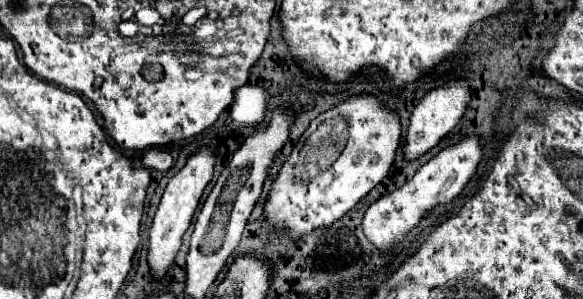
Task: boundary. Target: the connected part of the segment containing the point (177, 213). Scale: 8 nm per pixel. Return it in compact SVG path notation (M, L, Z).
M201 148L197 150L193 156L189 156L187 164L181 168L179 174L175 174L165 192L163 192L163 200L159 202L157 214L153 218L153 226L149 230L149 252L147 252L147 266L149 266L149 274L153 280L161 280L165 276L165 272L169 270L169 266L173 264L179 248L181 248L181 238L185 234L185 230L191 224L191 218L195 214L195 208L199 204L199 198L205 190L205 186L209 184L211 176L213 176L213 166L215 166L215 152L209 148Z

